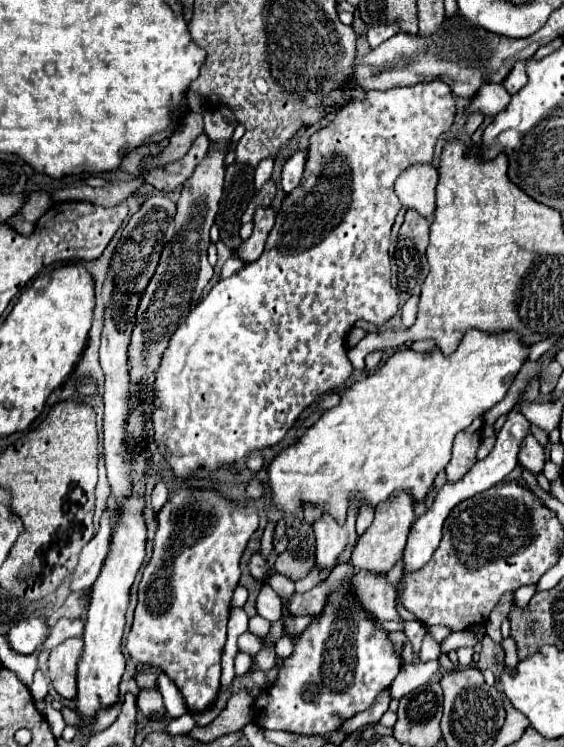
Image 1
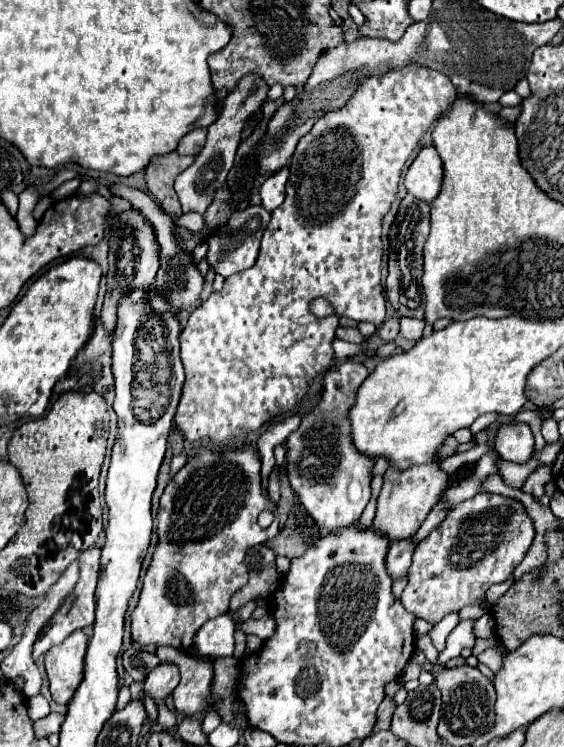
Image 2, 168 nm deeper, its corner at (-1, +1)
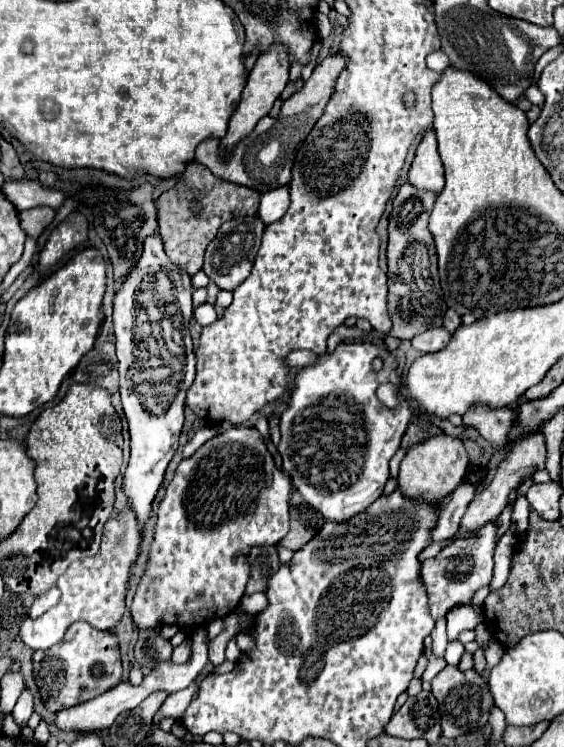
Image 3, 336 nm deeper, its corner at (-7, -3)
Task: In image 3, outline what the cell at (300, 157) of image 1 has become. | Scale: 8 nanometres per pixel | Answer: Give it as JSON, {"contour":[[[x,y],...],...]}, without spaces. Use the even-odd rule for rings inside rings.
{"contour":[[[286,186],[270,190],[270,192],[262,194],[262,198],[260,198],[258,218],[262,218],[262,222],[268,226],[268,224],[280,220],[286,214],[288,206],[290,206],[290,194],[288,194]]]}

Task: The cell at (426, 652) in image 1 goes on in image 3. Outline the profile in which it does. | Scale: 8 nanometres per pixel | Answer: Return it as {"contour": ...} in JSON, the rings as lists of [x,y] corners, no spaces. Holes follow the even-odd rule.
{"contour":[[[456,606],[448,612],[448,640],[456,640],[460,632],[464,630],[476,630],[478,624],[484,622],[484,616],[478,616],[478,610],[470,606]]]}

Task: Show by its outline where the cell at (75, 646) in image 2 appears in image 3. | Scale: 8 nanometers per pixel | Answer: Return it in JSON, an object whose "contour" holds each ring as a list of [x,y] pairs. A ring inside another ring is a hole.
{"contour":[[[74,622],[62,642],[54,644],[48,650],[36,650],[32,654],[32,670],[46,710],[58,712],[78,706],[122,682],[118,636],[114,632],[90,628],[86,622]]]}

